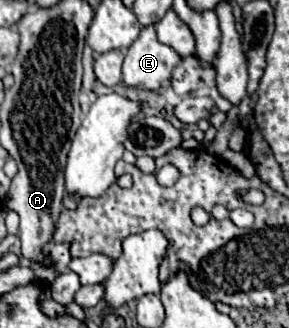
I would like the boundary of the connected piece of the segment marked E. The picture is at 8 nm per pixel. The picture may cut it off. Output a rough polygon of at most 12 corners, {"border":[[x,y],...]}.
{"border":[[142,27],[130,45],[122,79],[158,89],[182,57]]}

